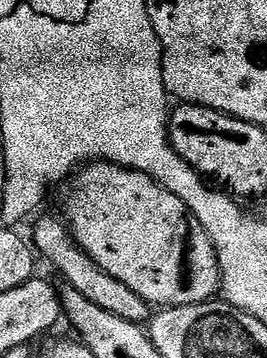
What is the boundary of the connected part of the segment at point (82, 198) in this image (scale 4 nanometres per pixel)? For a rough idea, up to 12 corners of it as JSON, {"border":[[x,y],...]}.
{"border":[[72,175],[62,214],[156,308],[221,293],[215,244],[160,182]]}

